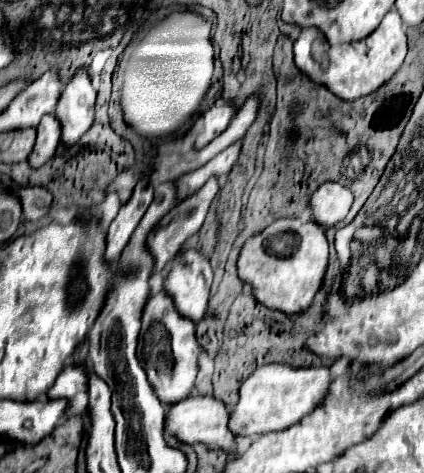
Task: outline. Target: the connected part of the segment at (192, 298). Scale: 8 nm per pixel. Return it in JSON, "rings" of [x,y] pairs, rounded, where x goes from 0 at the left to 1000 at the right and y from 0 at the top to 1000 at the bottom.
{"rings":[[[432,529],[408,550],[389,588],[389,613],[432,672],[474,681],[493,655],[498,596],[502,571],[493,550],[465,529]]]}

